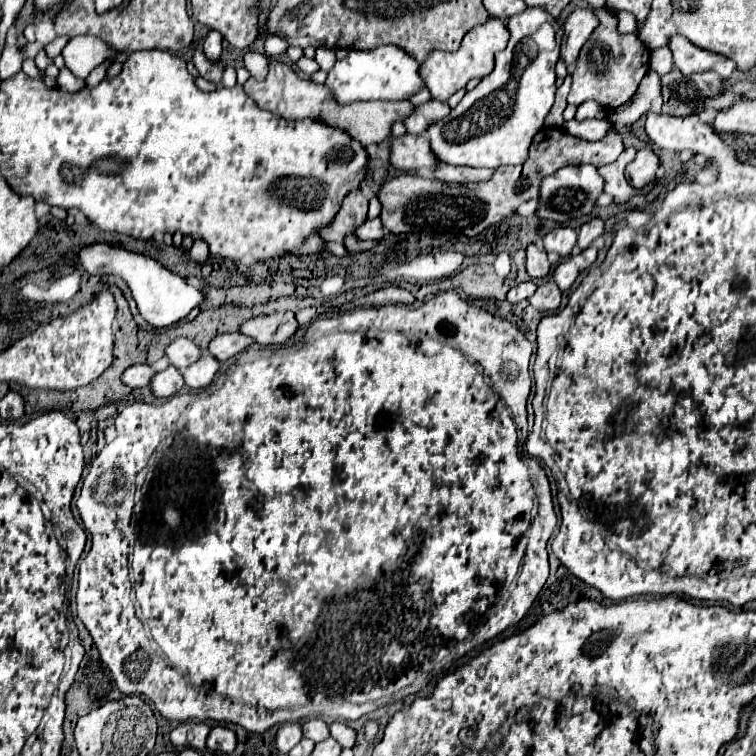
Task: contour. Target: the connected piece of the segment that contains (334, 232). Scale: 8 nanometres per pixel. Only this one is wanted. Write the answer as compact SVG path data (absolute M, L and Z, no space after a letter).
M353 190L349 194L349 198L345 198L333 224L319 230L319 234L329 242L341 242L341 244L345 242L347 236L357 238L357 234L355 234L357 226L365 224L365 220L367 220L367 204L369 204L367 196L363 196L361 190Z

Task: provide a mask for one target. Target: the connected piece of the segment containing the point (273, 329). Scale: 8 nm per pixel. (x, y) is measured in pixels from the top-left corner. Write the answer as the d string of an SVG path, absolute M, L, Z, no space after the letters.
M279 312L245 322L241 332L251 336L257 344L283 344L297 332L297 328L299 324L293 312Z

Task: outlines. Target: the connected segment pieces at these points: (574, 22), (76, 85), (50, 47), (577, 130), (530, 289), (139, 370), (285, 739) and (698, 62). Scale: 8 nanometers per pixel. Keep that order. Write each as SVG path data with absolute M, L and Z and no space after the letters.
M575 10L563 24L563 44L561 44L561 58L567 66L575 64L581 46L591 36L599 20L593 16L593 10Z
M61 68L59 76L57 76L57 86L59 86L61 90L77 92L79 88L83 88L83 86L85 86L85 82L83 82L83 80L77 80L77 78L71 74L71 70L69 70L69 68Z
M57 36L55 40L53 40L50 44L48 44L45 48L45 52L50 58L55 58L59 54L61 54L64 46L69 42L69 38L65 38L65 36Z
M601 118L601 120L583 120L583 122L577 122L577 120L565 122L565 130L569 134L575 134L575 136L585 138L585 140L605 138L605 134L609 134L609 126L613 126L613 122L607 120L607 118Z
M523 282L523 284L515 286L513 290L509 290L507 300L509 300L511 304L519 304L519 302L523 302L523 300L531 298L531 296L533 296L533 292L535 292L535 284L533 284L533 282Z
M135 364L131 366L129 370L125 370L123 374L123 382L131 388L145 388L149 386L149 382L153 380L153 374L155 370L151 366L145 366L145 364Z
M285 724L285 726L279 728L279 732L275 736L277 750L287 754L301 738L303 738L303 734L301 734L301 726L299 724Z
M675 36L669 42L669 48L673 50L673 62L683 74L697 74L707 70L717 72L724 80L730 78L736 69L736 64L722 55L713 54L709 50L701 50L699 46L693 46L687 38Z

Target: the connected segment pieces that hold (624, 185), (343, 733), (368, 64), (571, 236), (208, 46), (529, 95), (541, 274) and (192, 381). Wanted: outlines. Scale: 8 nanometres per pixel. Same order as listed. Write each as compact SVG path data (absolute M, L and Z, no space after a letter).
M625 148L613 164L599 168L601 176L605 178L605 192L615 196L615 200L619 200L619 202L627 202L635 194L635 190L629 186L629 182L623 176L625 166L635 158L635 154L637 154L635 148Z
M333 722L331 724L331 736L341 744L341 748L353 748L357 732L353 728L349 728L347 724L341 722Z
M379 46L367 52L351 50L347 58L335 62L329 70L325 86L339 106L365 100L409 100L425 86L425 82L421 82L419 66L421 64L411 54L405 54L405 50L397 46Z
M559 226L551 230L543 240L545 240L545 250L549 254L555 254L559 258L569 258L577 242L577 232L569 226Z
M211 29L207 36L205 37L205 42L203 42L203 50L205 50L205 56L209 60L219 60L222 50L223 37L221 33L217 30Z
M527 8L525 12L511 16L507 24L511 38L507 48L497 52L493 72L485 76L471 92L467 92L447 118L427 128L431 150L439 162L475 168L497 168L503 164L525 162L533 136L541 130L557 90L555 64L559 60L559 48L553 52L539 50L537 56L529 56L529 48L523 42L531 32L535 32L539 12L541 22L555 24L555 20L543 8Z
M529 244L527 246L527 272L531 278L545 278L551 270L551 264L547 260L547 252L537 246L537 244Z
M211 354L203 356L201 360L197 360L193 366L189 366L183 376L185 376L185 384L193 390L199 390L199 388L207 388L213 378L217 376L219 372L219 362L217 358L213 358Z

